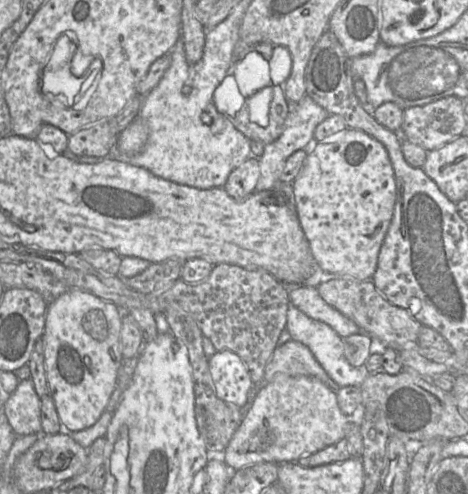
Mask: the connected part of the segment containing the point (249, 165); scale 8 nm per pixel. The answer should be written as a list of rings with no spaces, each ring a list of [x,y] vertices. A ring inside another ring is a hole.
[[[249,157],[230,173],[223,188],[232,198],[244,199],[255,191],[259,177],[259,160]]]

